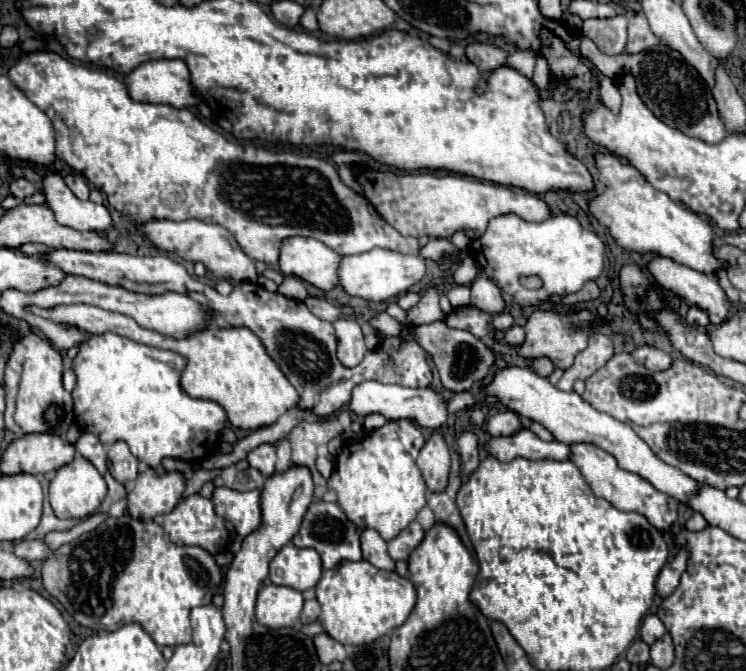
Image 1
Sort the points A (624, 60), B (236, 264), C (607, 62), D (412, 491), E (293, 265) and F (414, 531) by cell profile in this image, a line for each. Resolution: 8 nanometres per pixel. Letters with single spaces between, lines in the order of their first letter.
A C
B
D
E
F

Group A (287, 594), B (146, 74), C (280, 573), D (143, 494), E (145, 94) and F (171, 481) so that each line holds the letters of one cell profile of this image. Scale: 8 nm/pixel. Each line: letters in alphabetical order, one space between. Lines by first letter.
A
B E
C
D F

